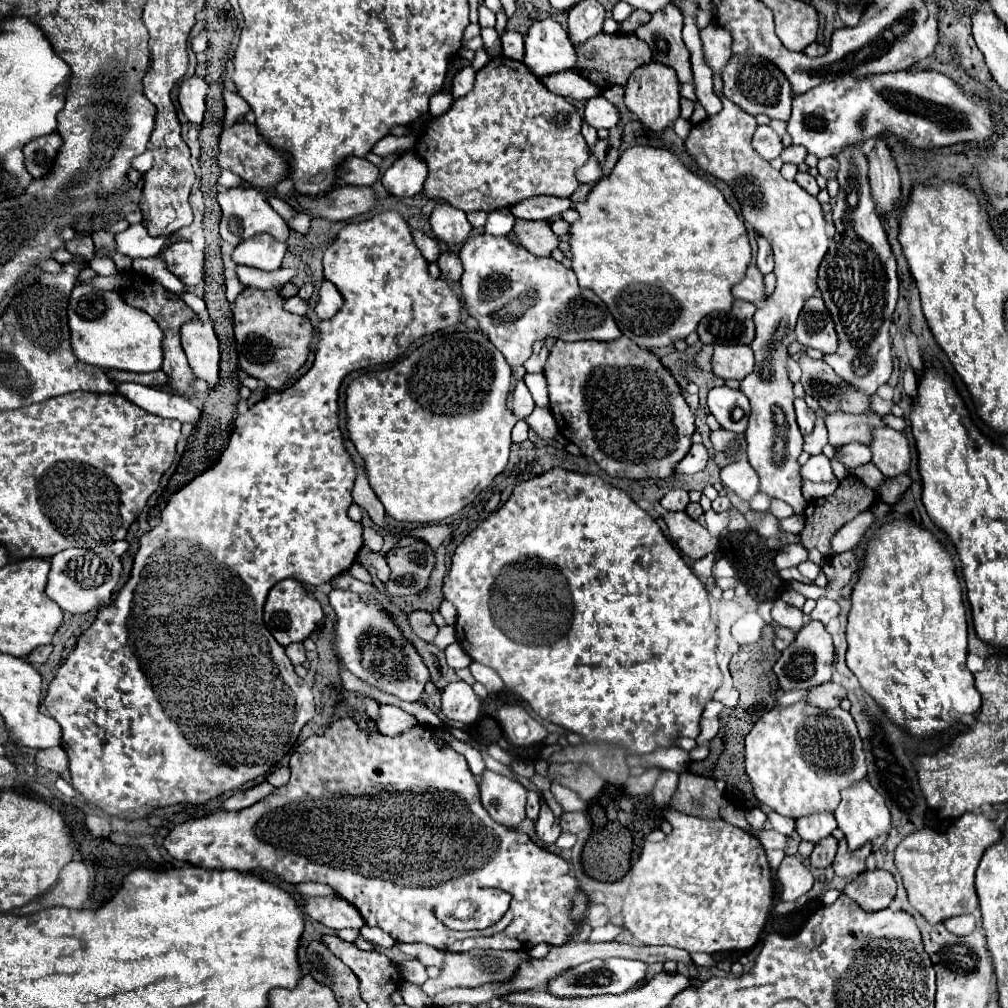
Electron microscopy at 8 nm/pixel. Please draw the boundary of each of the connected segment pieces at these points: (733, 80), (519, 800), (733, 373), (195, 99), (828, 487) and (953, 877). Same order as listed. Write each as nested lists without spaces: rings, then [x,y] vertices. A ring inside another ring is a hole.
[[[732,56],[722,70],[724,80],[724,96],[740,106],[746,114],[766,114],[770,118],[788,120],[790,118],[790,104],[792,104],[792,90],[786,76],[770,62],[754,56]]]
[[[486,770],[480,782],[482,806],[506,828],[518,828],[526,820],[526,788],[518,780]]]
[[[732,344],[732,346],[714,346],[712,370],[716,376],[728,380],[742,380],[754,368],[754,352],[748,344]]]
[[[190,76],[182,82],[180,92],[178,92],[178,102],[184,116],[192,124],[202,124],[204,120],[204,110],[206,110],[204,98],[206,98],[206,82],[202,78]]]
[[[806,480],[802,485],[802,495],[806,501],[810,502],[810,500],[816,500],[816,498],[832,495],[838,486],[838,481],[833,481],[833,484],[823,484],[823,486],[819,486],[817,483]]]
[[[970,812],[958,818],[946,832],[924,828],[902,838],[894,850],[894,864],[902,876],[908,902],[926,918],[928,924],[938,924],[960,914],[972,914],[978,908],[974,886],[976,868],[984,850],[998,842],[1000,836],[1002,832],[992,820]]]

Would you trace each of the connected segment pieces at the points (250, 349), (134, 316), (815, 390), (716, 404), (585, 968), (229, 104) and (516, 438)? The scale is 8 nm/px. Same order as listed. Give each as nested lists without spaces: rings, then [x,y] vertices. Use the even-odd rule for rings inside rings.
[[[244,288],[232,306],[240,368],[248,376],[264,380],[272,390],[282,390],[286,382],[304,366],[314,340],[310,320],[284,310],[284,302],[286,298],[280,296],[280,288]]]
[[[90,284],[76,286],[70,294],[68,326],[74,356],[84,364],[124,372],[154,372],[162,366],[162,330],[146,312],[128,306],[118,292],[96,292]]]
[[[802,354],[798,364],[802,368],[800,382],[806,394],[816,398],[826,412],[870,412],[870,400],[862,394],[854,394],[854,390],[850,390],[850,386],[846,386],[842,378],[836,378],[834,370],[824,360],[812,360],[806,354]]]
[[[728,386],[712,388],[708,392],[708,408],[722,428],[732,432],[746,430],[750,404],[748,404],[748,398],[740,390],[732,390]]]
[[[608,958],[608,960],[588,960],[580,966],[568,968],[562,974],[550,978],[546,992],[558,998],[586,998],[586,996],[600,996],[600,994],[624,994],[626,990],[634,988],[640,980],[646,978],[648,964],[640,960],[626,960],[626,958]]]
[[[224,92],[224,104],[226,104],[226,116],[224,116],[224,126],[232,126],[242,118],[244,114],[250,112],[250,106],[246,100],[242,100],[238,94]]]
[[[518,420],[516,426],[512,429],[512,442],[514,444],[524,442],[528,438],[528,430],[530,430],[530,426],[526,424],[526,420]]]

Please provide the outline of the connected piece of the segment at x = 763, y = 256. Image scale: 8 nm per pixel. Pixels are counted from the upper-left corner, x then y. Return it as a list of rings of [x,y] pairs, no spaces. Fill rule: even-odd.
[[[758,236],[758,256],[756,256],[756,266],[758,266],[758,270],[762,272],[762,276],[770,274],[770,272],[772,272],[772,268],[774,268],[770,244],[768,244],[762,236]]]

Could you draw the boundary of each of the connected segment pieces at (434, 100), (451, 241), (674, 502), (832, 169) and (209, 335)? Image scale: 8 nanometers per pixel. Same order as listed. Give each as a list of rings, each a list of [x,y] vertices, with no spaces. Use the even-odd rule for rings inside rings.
[[[444,90],[436,92],[436,94],[430,98],[430,114],[432,114],[432,116],[444,114],[444,112],[450,108],[452,100],[454,100],[454,98],[452,98],[450,92],[444,92]]]
[[[438,204],[430,216],[430,226],[438,242],[444,246],[456,246],[464,244],[470,236],[470,222],[466,220],[466,214],[450,204]]]
[[[674,488],[670,492],[664,494],[664,498],[660,500],[660,504],[666,508],[666,510],[672,510],[672,512],[680,512],[680,510],[686,510],[690,498],[688,498],[688,492],[686,490],[680,490],[680,488]]]
[[[836,158],[818,160],[818,172],[820,172],[820,176],[824,176],[826,180],[834,180],[834,178],[836,178],[836,172],[838,172],[838,162],[836,162]]]
[[[198,318],[186,322],[180,334],[182,348],[188,356],[188,364],[194,376],[214,388],[220,382],[220,348],[212,324],[206,318]]]

